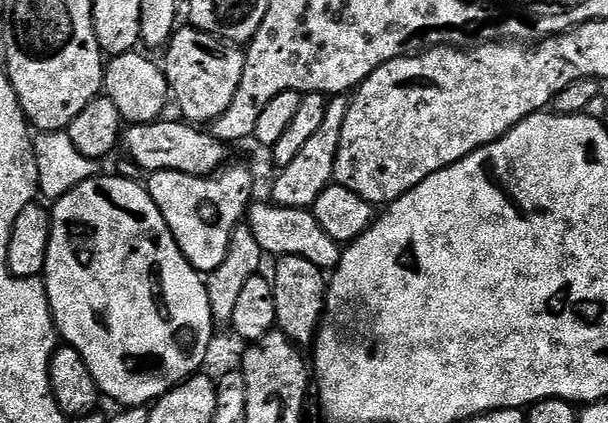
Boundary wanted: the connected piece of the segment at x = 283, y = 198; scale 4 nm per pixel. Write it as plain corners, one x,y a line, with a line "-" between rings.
345,94
333,96
328,105
328,113
324,113
324,121
320,130
310,138
300,149
300,153
292,160
292,165
281,168
274,179
273,202
279,207
305,207
313,208
316,197
324,193
334,177
334,166
340,149
340,137
344,129
344,117
348,117
350,99

